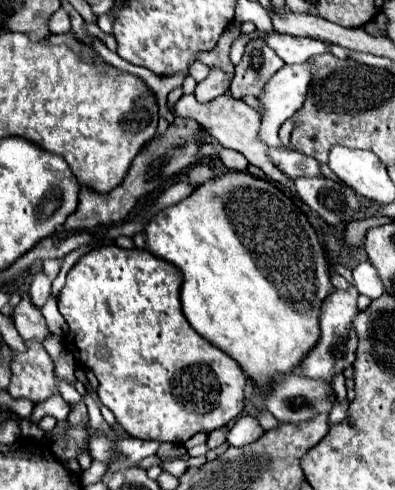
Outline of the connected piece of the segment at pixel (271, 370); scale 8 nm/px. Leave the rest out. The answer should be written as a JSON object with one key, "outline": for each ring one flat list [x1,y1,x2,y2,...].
{"outline":[[228,172,220,178,212,178,204,184,200,184,188,198,180,200,174,206,166,206,164,210,160,210,156,216,152,216,150,224,144,230,146,234,146,246,154,256,164,258,166,262,174,264,176,268,182,270,184,274,184,288,182,288,182,310,186,320,192,324,192,328,206,338,208,342,212,342,216,348,220,348,222,352,226,352,230,358,234,358,240,368,260,386,270,384,274,378,288,374,292,368,300,366,306,352,314,348,314,344,318,342,320,336,320,324,318,324,318,302,322,308,324,298,328,298,334,292,334,286,330,282,330,276,334,274,330,262,328,262,328,254,322,248,320,236,318,232,312,228,312,224,308,222,308,216,304,214,304,210,290,198,290,194,286,194,282,188,278,188,276,184,268,182,268,180,260,180,250,176,248,172]]}

